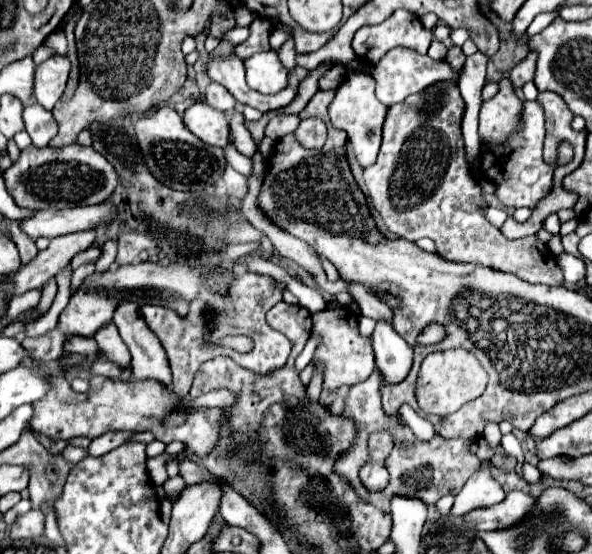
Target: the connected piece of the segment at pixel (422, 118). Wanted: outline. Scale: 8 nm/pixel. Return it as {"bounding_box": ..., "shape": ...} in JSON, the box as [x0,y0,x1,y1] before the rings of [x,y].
{"bounding_box":[363,81,563,285],"shape":[[[437,81],[423,91],[409,95],[403,103],[391,105],[387,109],[385,123],[383,123],[383,141],[381,141],[379,157],[363,173],[369,207],[373,207],[373,211],[383,217],[387,229],[397,237],[403,237],[407,241],[417,241],[421,237],[433,239],[437,247],[437,255],[447,261],[477,263],[497,271],[513,273],[529,283],[563,285],[563,271],[557,263],[557,257],[549,251],[547,243],[539,241],[537,235],[531,235],[529,241],[525,239],[509,241],[505,235],[501,235],[497,227],[485,221],[485,217],[479,213],[479,207],[485,203],[481,195],[481,187],[471,177],[465,153],[457,151],[457,145],[461,141],[463,113],[465,113],[465,101],[455,81],[447,81],[447,83]]]}

